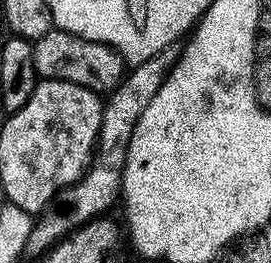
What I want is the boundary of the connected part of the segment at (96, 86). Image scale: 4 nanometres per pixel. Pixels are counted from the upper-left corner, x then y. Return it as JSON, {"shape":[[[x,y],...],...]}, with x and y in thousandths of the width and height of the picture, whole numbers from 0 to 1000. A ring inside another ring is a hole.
{"shape":[[[207,103],[122,160],[122,205],[140,297],[292,316],[292,331],[321,331],[362,361],[413,354],[417,335],[443,316],[469,274],[461,221],[410,175],[336,148],[306,148],[262,118],[232,118]]]}

